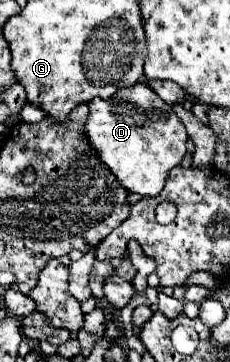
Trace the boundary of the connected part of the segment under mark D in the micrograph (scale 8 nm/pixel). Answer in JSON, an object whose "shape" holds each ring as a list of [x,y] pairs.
{"shape":[[[136,83],[132,89],[120,89],[110,99],[92,99],[86,121],[86,135],[92,147],[120,183],[142,197],[158,195],[164,189],[168,171],[180,165],[186,155],[188,133],[174,113],[172,105],[162,101],[148,83]]]}

